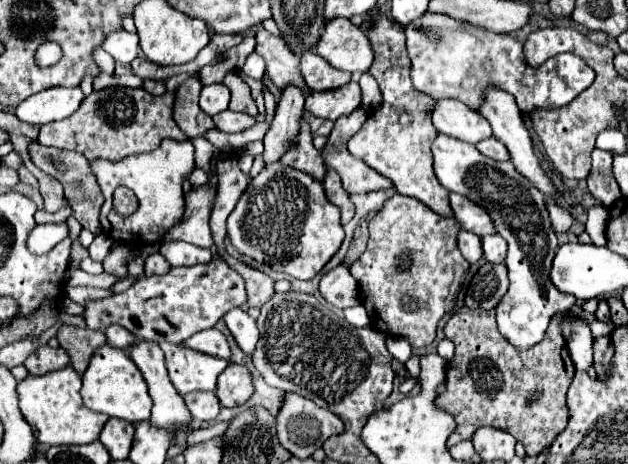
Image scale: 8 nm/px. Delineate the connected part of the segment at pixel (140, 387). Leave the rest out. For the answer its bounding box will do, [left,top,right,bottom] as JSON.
[82,345,152,423]

